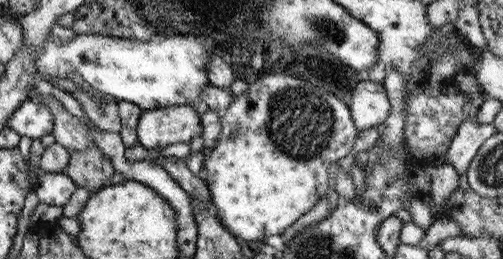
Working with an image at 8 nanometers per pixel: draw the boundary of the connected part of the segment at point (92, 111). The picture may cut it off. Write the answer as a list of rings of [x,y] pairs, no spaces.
[[[80,89],[70,93],[94,127],[106,132],[121,133],[124,136],[115,103],[95,103],[92,98],[87,97],[87,94],[80,91]]]

